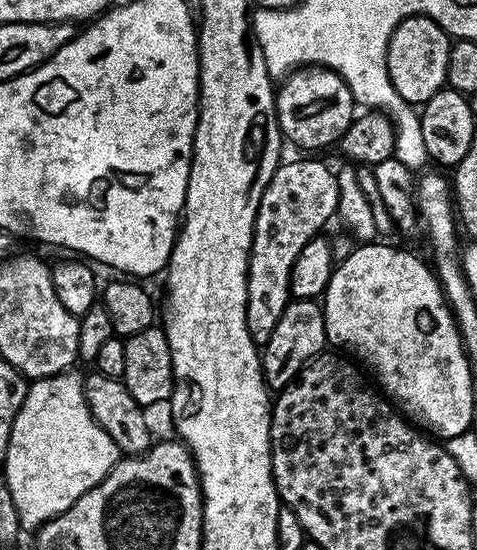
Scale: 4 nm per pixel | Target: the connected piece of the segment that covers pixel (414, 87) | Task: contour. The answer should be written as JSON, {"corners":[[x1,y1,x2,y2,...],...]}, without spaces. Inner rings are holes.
{"corners":[[409,17,398,24,386,48,386,66,392,87,407,103,421,107,444,88,451,44,450,34,427,17]]}

